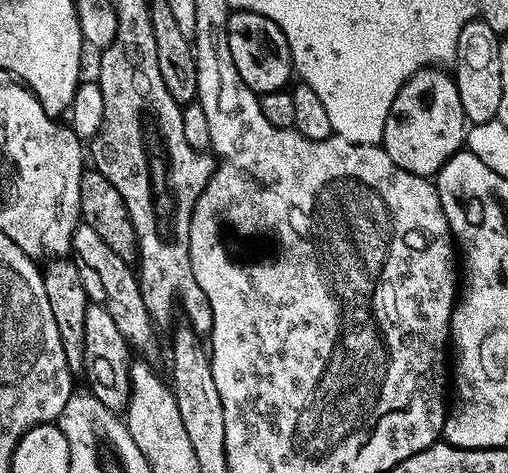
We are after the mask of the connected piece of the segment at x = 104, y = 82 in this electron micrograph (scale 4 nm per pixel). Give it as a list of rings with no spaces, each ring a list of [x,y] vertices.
[[[113,43],[103,48],[99,55],[96,80],[99,83],[99,90],[102,91],[103,119],[99,131],[89,142],[88,153],[93,168],[113,183],[115,189],[118,190],[120,181],[128,181],[128,177],[150,176],[150,167],[142,151],[138,119],[140,85],[134,63],[119,44]]]

